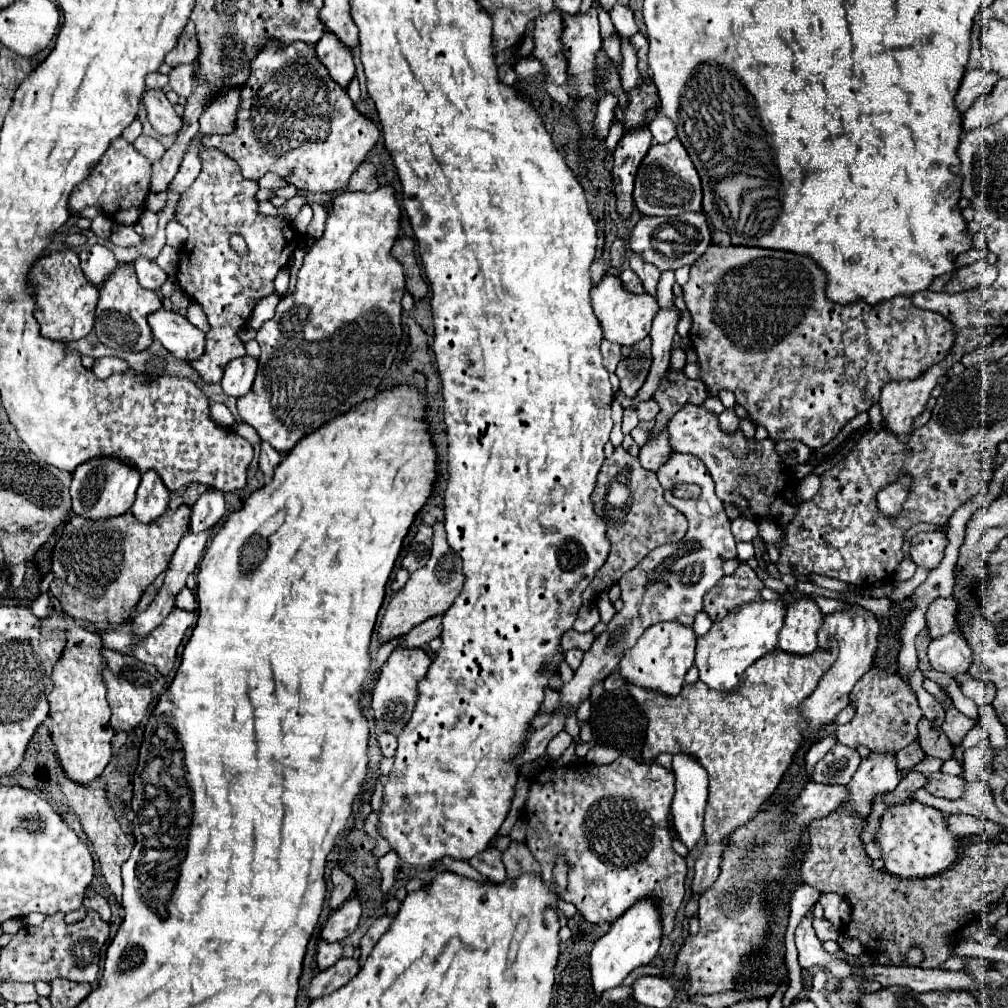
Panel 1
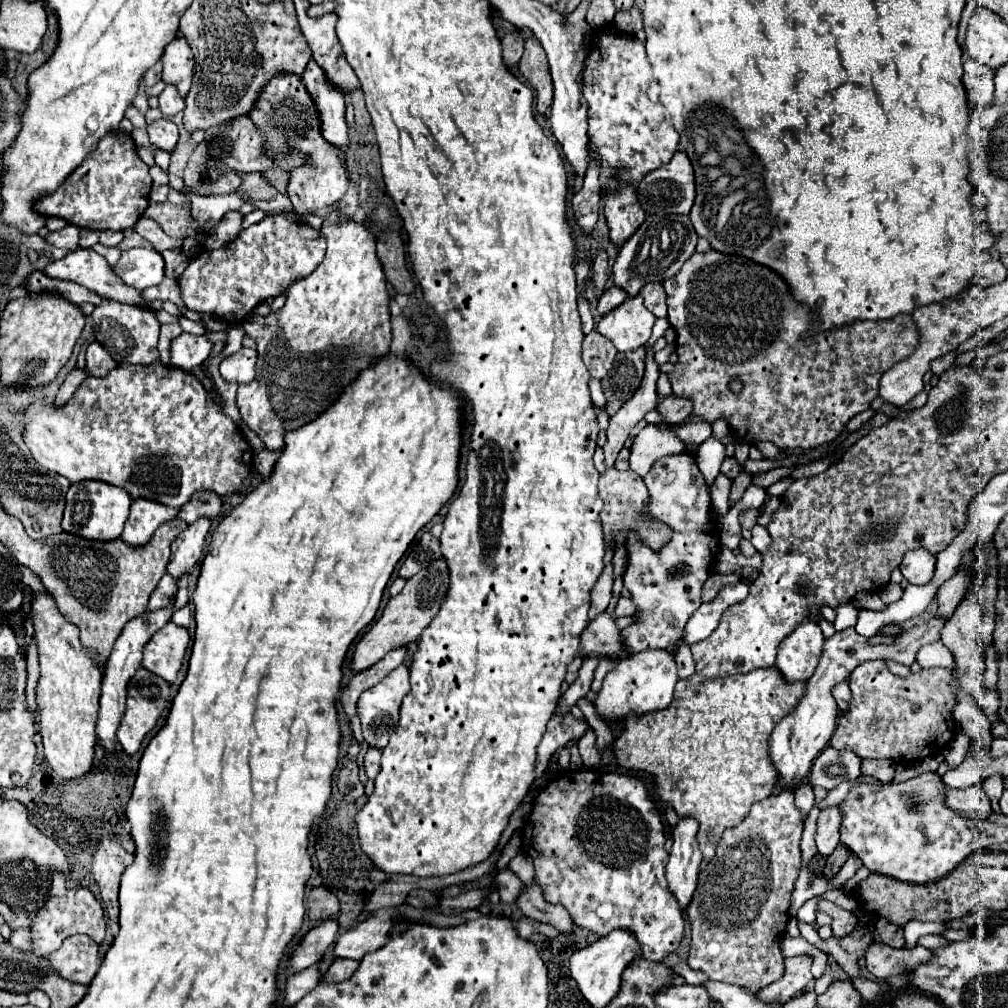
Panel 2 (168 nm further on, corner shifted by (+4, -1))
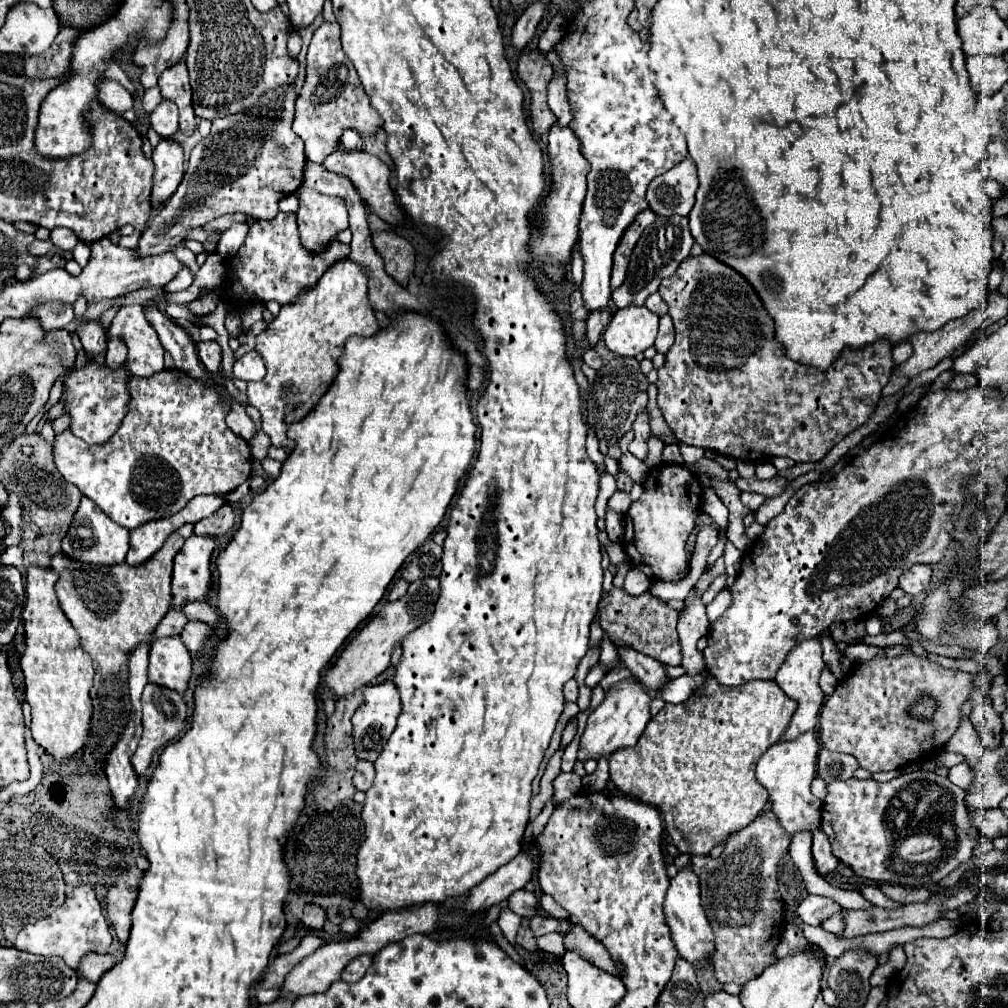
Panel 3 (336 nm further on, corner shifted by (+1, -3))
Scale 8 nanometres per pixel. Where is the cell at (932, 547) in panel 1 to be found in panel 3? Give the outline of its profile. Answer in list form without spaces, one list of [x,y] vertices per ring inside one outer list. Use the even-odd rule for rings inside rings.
[[[913,565],[911,569],[907,569],[901,577],[899,577],[899,587],[911,595],[911,597],[917,597],[921,593],[925,593],[929,589],[929,583],[931,583],[931,565]]]

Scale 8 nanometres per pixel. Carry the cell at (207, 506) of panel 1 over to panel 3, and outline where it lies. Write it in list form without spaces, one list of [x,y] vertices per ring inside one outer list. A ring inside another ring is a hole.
[[[193,535],[175,555],[173,569],[173,599],[175,609],[187,601],[205,601],[211,583],[211,553],[215,541],[211,537]]]

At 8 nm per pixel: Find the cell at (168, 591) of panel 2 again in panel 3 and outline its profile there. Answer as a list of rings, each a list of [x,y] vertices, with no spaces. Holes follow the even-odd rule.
[[[187,601],[183,605],[183,609],[179,609],[187,619],[193,621],[203,621],[207,625],[215,625],[219,621],[217,611],[213,607],[209,607],[205,601]]]

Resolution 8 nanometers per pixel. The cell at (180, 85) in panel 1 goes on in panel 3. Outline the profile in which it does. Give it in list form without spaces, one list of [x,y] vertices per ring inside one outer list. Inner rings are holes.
[[[161,101],[161,103],[157,105],[157,109],[151,113],[149,121],[151,121],[151,127],[153,127],[161,137],[171,139],[173,133],[177,131],[179,115],[177,115],[175,105],[171,105],[171,101]]]

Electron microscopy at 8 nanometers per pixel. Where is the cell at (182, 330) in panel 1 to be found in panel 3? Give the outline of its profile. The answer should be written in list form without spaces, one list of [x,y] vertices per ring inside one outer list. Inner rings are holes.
[[[199,341],[197,343],[197,353],[201,363],[209,373],[217,373],[221,365],[221,347],[215,341]]]

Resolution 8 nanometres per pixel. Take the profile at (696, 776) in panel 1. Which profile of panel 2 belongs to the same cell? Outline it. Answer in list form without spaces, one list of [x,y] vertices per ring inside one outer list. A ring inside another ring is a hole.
[[[680,819],[674,829],[674,845],[670,851],[670,859],[666,865],[668,889],[676,897],[680,911],[686,913],[686,907],[692,901],[696,879],[700,873],[702,853],[696,843],[698,823],[694,819]]]

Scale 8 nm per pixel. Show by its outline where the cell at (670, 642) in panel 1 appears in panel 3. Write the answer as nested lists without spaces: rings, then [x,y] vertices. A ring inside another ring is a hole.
[[[637,677],[619,681],[619,685],[607,689],[603,703],[589,715],[585,731],[581,735],[581,747],[577,759],[579,761],[585,761],[589,757],[599,759],[601,755],[607,757],[621,747],[635,745],[649,719],[651,719],[651,695],[647,693],[645,685]]]

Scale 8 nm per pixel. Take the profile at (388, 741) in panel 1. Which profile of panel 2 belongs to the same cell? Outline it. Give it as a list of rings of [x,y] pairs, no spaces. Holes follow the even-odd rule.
[[[370,747],[368,753],[364,755],[364,763],[362,763],[364,771],[366,771],[366,777],[368,779],[374,779],[380,771],[380,749],[374,749]]]

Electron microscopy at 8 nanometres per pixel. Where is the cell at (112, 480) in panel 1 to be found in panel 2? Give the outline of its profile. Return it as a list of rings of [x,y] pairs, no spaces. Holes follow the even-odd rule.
[[[84,481],[70,487],[66,495],[66,509],[62,519],[62,529],[66,533],[90,539],[90,541],[114,541],[122,535],[124,523],[128,519],[130,499],[126,491],[120,491],[120,487],[112,487],[108,483],[96,483],[96,481]]]

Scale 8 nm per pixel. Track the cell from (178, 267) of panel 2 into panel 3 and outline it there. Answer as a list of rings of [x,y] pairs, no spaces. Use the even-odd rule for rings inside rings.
[[[183,267],[167,285],[165,285],[165,291],[169,293],[177,293],[177,291],[183,291],[191,285],[191,271],[187,267]]]

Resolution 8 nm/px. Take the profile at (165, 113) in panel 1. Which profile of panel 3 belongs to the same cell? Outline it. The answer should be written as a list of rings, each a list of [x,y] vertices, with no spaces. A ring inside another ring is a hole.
[[[161,139],[153,149],[153,191],[151,205],[159,207],[165,203],[177,189],[183,179],[183,147],[175,139]]]

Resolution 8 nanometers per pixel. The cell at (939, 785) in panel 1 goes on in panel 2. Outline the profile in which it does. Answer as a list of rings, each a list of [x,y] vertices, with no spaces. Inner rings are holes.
[[[948,787],[948,805],[974,821],[984,821],[990,817],[992,809],[990,809],[990,801],[986,797],[986,793],[982,791],[982,787],[968,787],[968,789],[952,789]]]

